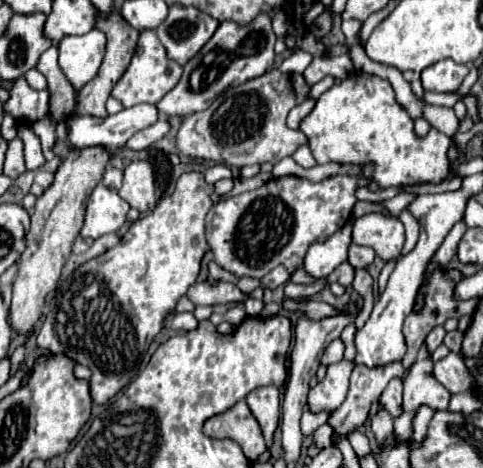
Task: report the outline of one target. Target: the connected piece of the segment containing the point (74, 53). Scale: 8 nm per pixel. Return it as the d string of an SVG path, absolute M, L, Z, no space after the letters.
M100 29L80 37L68 35L60 41L60 67L76 91L96 77L104 53L106 35Z

